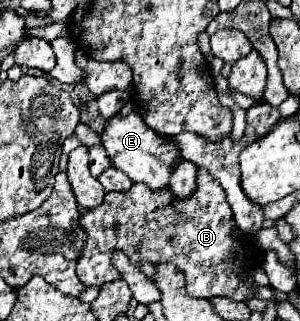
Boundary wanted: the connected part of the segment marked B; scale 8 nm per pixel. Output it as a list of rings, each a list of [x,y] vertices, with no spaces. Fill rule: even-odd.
[[[198,169],[198,189],[190,199],[178,199],[176,195],[170,193],[170,189],[152,191],[142,183],[134,183],[128,193],[118,193],[118,191],[106,193],[98,209],[90,209],[84,215],[80,215],[80,225],[86,229],[88,239],[78,259],[76,273],[86,287],[120,279],[118,271],[110,263],[110,249],[122,249],[132,263],[140,263],[140,261],[152,263],[152,265],[166,263],[166,261],[174,263],[186,277],[186,293],[190,297],[208,299],[208,297],[220,295],[220,297],[230,297],[234,301],[244,301],[246,297],[252,297],[252,289],[242,285],[234,275],[242,273],[244,277],[248,277],[248,281],[252,281],[248,271],[250,267],[256,265],[256,251],[250,245],[240,245],[230,235],[234,221],[232,221],[232,209],[226,201],[226,193],[222,185],[214,181],[204,169]]]

